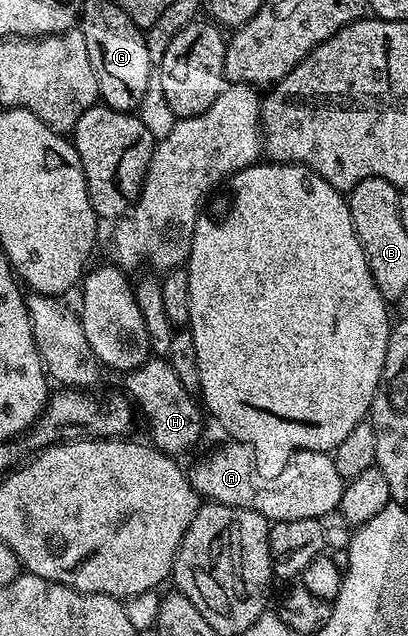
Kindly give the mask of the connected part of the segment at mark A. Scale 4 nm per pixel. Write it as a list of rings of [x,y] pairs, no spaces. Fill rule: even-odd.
[[[226,441],[220,447],[212,449],[208,455],[203,455],[192,467],[189,467],[189,478],[193,489],[204,500],[230,507],[249,509],[253,513],[261,513],[271,523],[281,521],[305,521],[306,519],[326,520],[330,511],[334,512],[339,506],[345,481],[337,471],[334,458],[325,451],[294,451],[291,463],[277,477],[261,477],[257,473],[255,452],[245,443]]]

